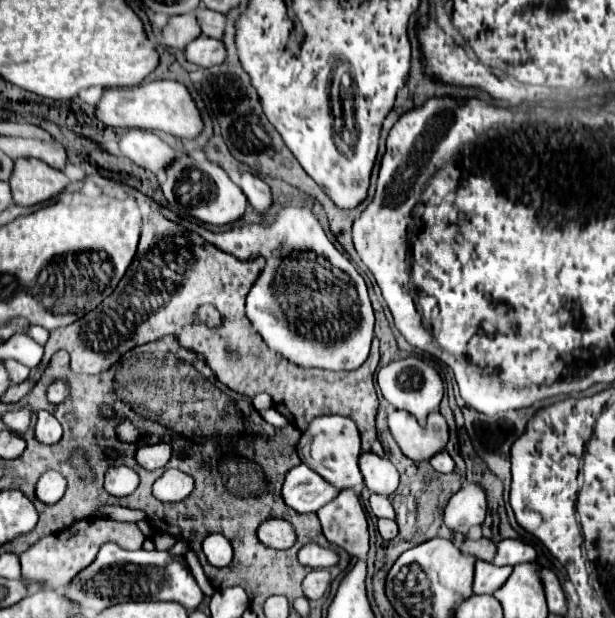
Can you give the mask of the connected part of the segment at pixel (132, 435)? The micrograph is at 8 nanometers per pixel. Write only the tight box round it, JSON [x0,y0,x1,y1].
[118,420,142,442]

